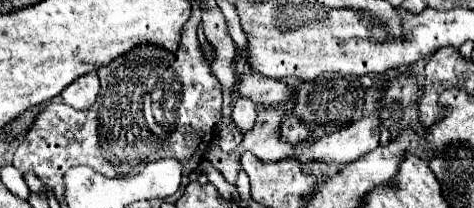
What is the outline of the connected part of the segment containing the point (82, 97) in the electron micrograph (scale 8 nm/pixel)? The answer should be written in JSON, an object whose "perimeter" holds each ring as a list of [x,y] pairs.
{"perimeter":[[[88,73],[88,75],[76,79],[72,85],[68,85],[62,91],[62,99],[64,99],[64,103],[72,105],[74,109],[86,111],[86,109],[90,109],[90,105],[94,105],[96,97],[98,97],[98,89],[100,89],[98,75]]]}

